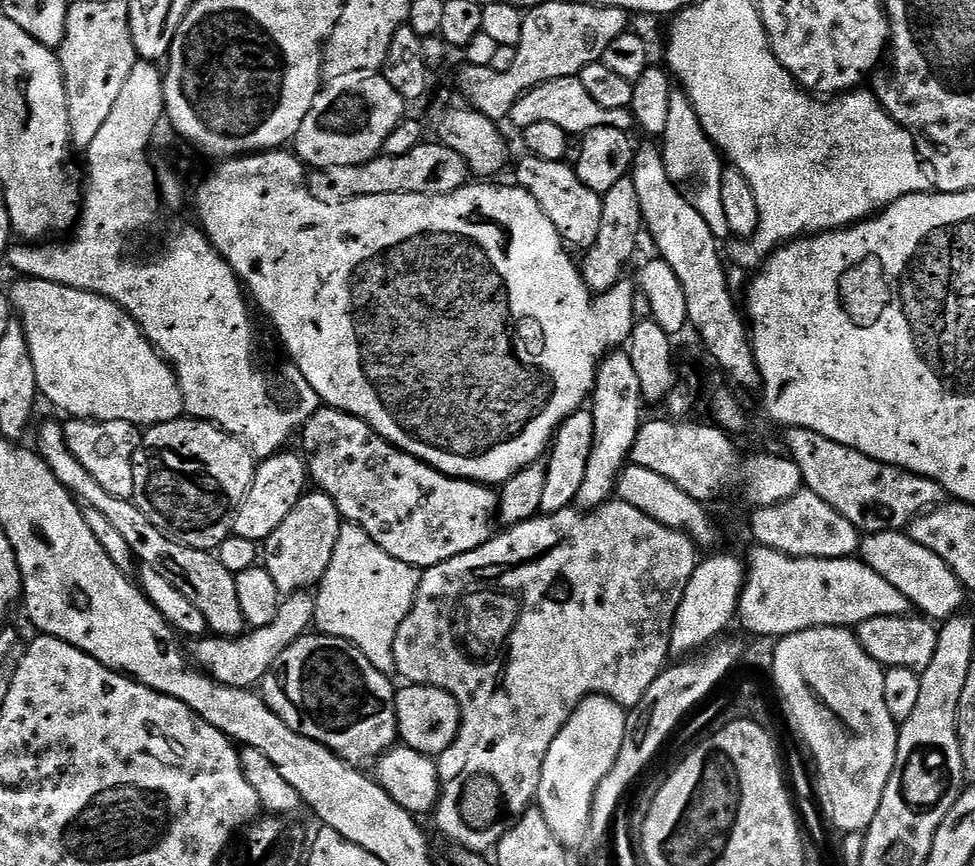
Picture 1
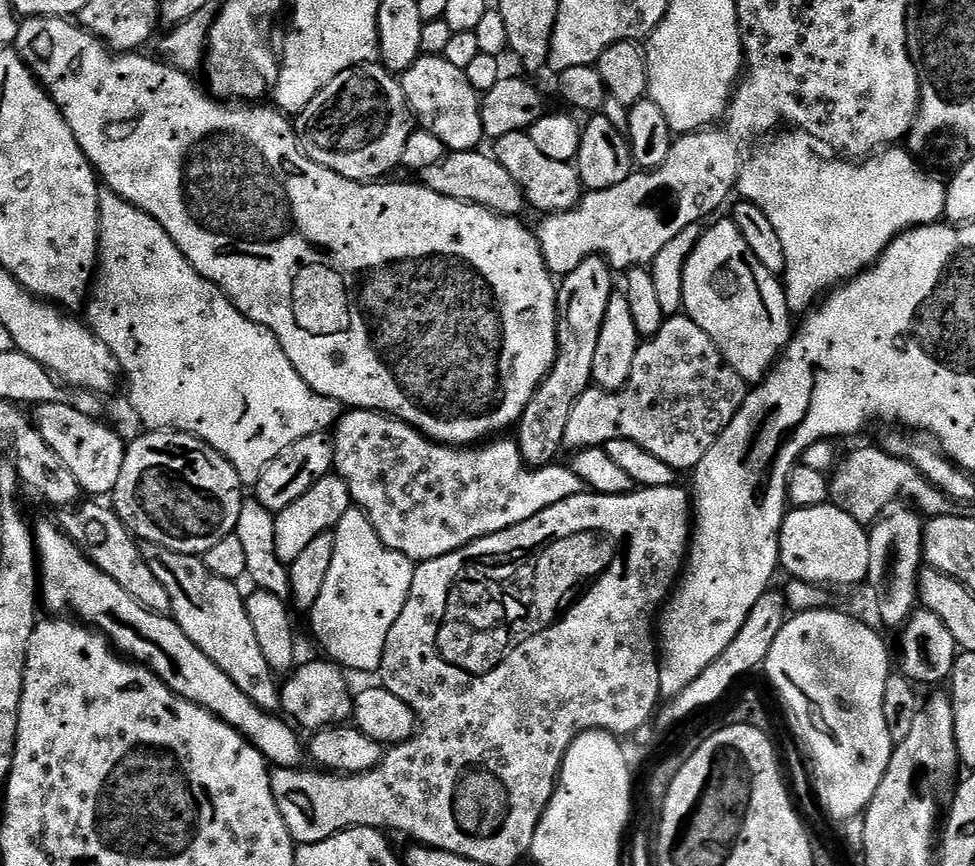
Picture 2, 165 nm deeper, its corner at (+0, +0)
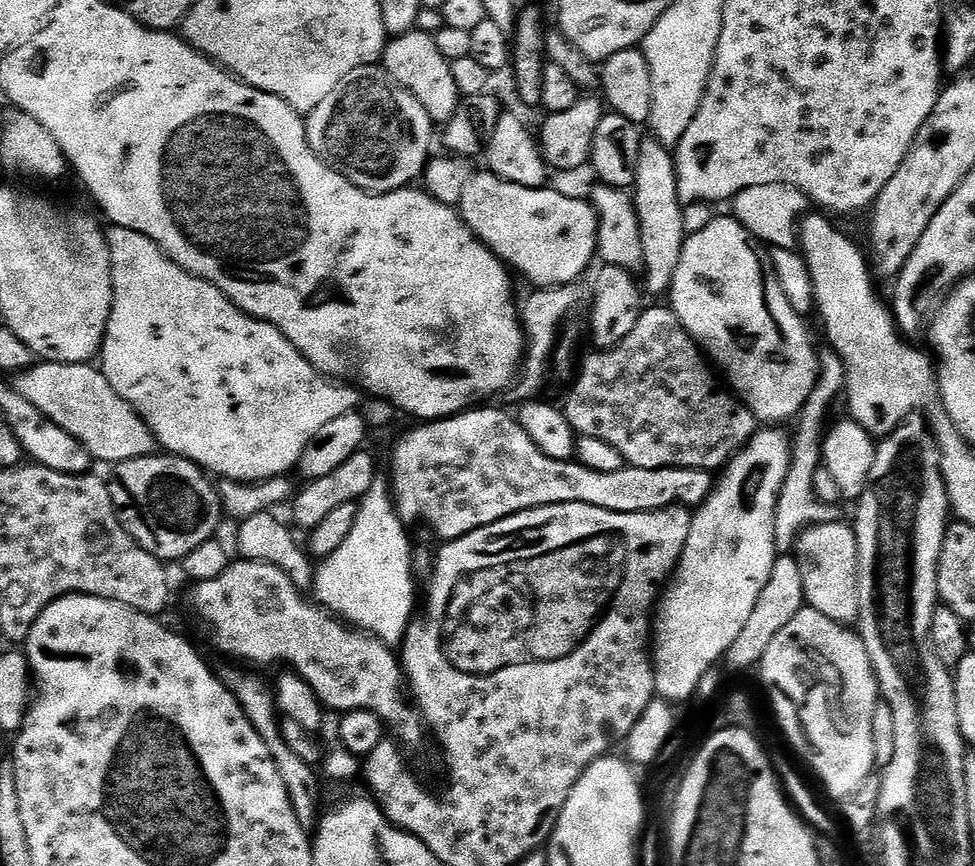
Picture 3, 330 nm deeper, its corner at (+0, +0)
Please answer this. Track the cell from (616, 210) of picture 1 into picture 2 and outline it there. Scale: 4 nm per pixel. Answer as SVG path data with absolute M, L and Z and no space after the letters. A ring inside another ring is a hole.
M591 256L578 266L569 276L559 281L556 293L556 360L552 363L552 371L538 386L534 398L526 406L520 423L514 432L514 439L520 453L529 468L544 468L547 464L557 463L560 448L565 447L566 422L570 419L570 410L574 410L574 402L582 398L582 394L592 384L594 370L594 349L598 346L598 334L602 334L602 322L606 318L606 308L610 306L610 298L614 295L612 288L614 269L603 256Z

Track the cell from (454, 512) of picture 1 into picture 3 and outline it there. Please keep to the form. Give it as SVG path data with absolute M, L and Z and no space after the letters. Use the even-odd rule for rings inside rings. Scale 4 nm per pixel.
M477 406L475 408L469 408L466 412L459 412L457 416L448 416L445 420L417 423L415 425L417 428L410 429L408 437L397 446L396 453L392 456L390 487L392 490L392 499L396 505L396 512L400 515L405 525L413 526L412 524L425 524L425 526L437 536L437 541L447 542L462 538L482 526L490 526L494 522L502 522L502 518L510 518L519 512L525 512L531 508L550 506L551 504L582 502L586 506L598 506L602 510L614 510L615 512L661 512L664 508L674 508L677 506L695 510L699 508L704 500L707 499L708 495L712 493L714 487L713 473L702 468L633 468L631 466L625 466L613 472L598 472L596 470L590 470L586 465L573 462L572 460L555 460L546 454L542 454L542 450L538 450L534 438L530 438L530 434L526 434L526 430L522 430L519 419L517 419L513 413L511 416L510 413L503 412L500 408L488 407L492 406Z

